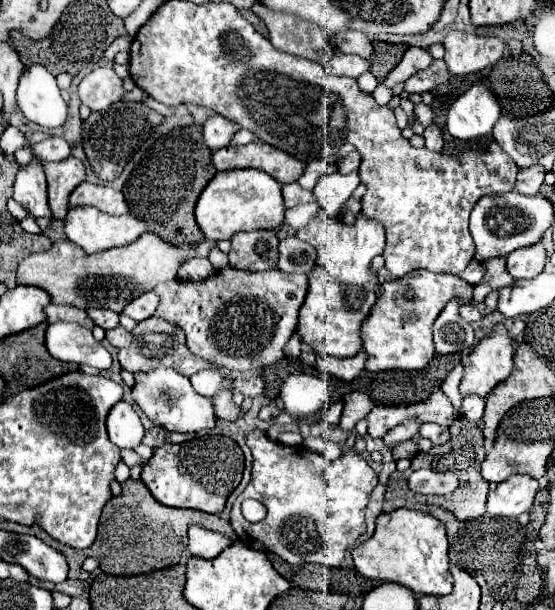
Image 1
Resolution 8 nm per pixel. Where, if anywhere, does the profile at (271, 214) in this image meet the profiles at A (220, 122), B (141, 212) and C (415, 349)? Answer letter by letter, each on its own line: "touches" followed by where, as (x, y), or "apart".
A: apart
B: touches (196, 202)
C: apart

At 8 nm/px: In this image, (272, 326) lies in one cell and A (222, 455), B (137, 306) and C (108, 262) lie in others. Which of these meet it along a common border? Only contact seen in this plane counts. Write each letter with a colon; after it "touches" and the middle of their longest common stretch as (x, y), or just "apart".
A: apart
B: touches (158, 302)
C: touches (162, 282)

